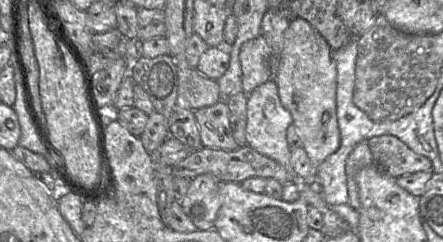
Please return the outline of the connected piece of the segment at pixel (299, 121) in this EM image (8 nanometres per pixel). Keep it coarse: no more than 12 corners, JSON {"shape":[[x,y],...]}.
{"shape":[[290,20],[274,80],[312,166],[340,146],[336,62]]}

